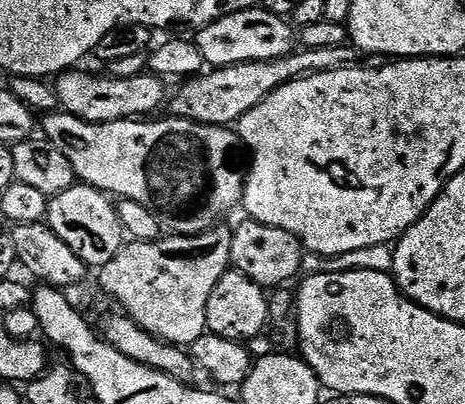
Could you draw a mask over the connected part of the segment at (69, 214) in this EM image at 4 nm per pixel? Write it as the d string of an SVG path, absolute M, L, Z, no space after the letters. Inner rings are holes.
M74 185L48 200L46 220L52 232L66 241L74 253L89 268L99 269L107 265L124 248L126 232L116 212L116 203L96 187Z

